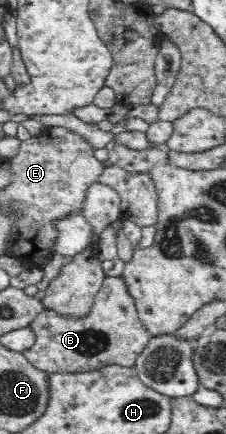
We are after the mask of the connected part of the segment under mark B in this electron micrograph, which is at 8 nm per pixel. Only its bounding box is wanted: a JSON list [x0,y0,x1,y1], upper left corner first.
[23,276,152,375]

